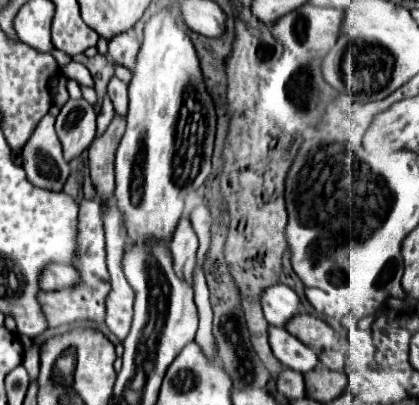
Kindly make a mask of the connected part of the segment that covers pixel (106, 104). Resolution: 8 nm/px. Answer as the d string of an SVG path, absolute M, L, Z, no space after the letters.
M104 96L104 100L102 100L102 110L100 110L100 114L98 114L98 134L102 134L102 132L106 130L108 122L112 120L112 116L114 116L112 100L110 100L108 96Z

